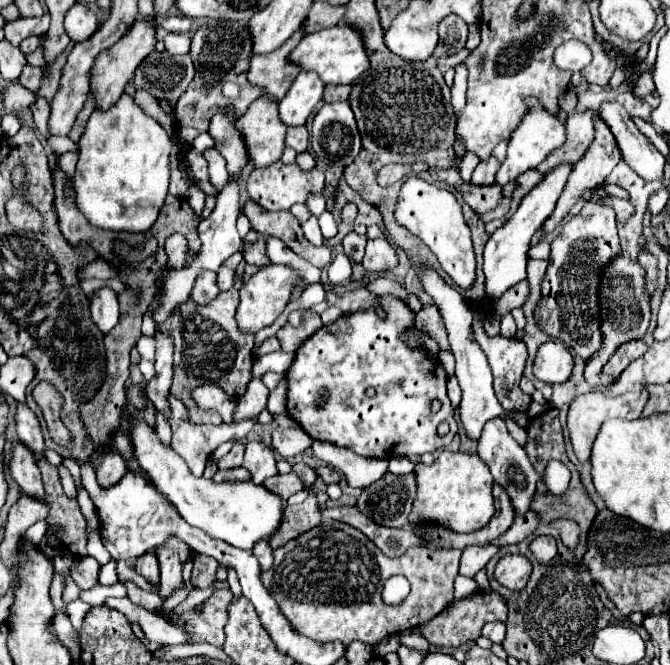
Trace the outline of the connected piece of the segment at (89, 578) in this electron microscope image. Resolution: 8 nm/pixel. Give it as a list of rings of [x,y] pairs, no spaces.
[[[94,557],[74,559],[70,567],[70,575],[80,589],[92,589],[94,585],[98,585],[98,569],[100,569],[100,563]]]

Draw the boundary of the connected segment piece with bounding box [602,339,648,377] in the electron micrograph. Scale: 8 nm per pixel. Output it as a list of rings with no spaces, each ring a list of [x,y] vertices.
[[[634,339],[632,343],[624,343],[624,347],[618,347],[612,359],[602,367],[602,373],[610,373],[612,377],[618,377],[632,361],[640,359],[648,351],[648,345],[642,339]]]

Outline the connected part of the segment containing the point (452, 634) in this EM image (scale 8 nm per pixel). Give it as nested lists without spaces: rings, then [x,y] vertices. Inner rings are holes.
[[[476,591],[474,595],[452,603],[440,615],[434,615],[424,627],[420,627],[420,631],[436,647],[460,647],[464,643],[476,641],[480,637],[484,623],[488,623],[488,621],[502,621],[504,623],[506,617],[508,617],[508,603],[500,593]]]

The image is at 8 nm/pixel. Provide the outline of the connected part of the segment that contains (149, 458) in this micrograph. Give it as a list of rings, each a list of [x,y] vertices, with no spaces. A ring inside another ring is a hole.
[[[132,423],[130,439],[134,443],[134,453],[140,467],[152,479],[156,489],[168,497],[170,503],[174,503],[174,507],[180,511],[180,517],[188,525],[208,531],[210,537],[222,539],[244,551],[254,549],[258,541],[272,537],[274,531],[278,531],[286,501],[274,491],[268,491],[264,485],[256,485],[252,481],[214,483],[206,477],[194,477],[180,455],[176,455],[174,449],[164,447],[158,435],[146,423]]]

